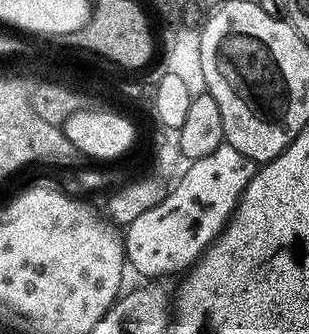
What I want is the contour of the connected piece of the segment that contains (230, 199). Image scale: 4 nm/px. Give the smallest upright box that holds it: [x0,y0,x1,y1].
[124,142,255,278]

